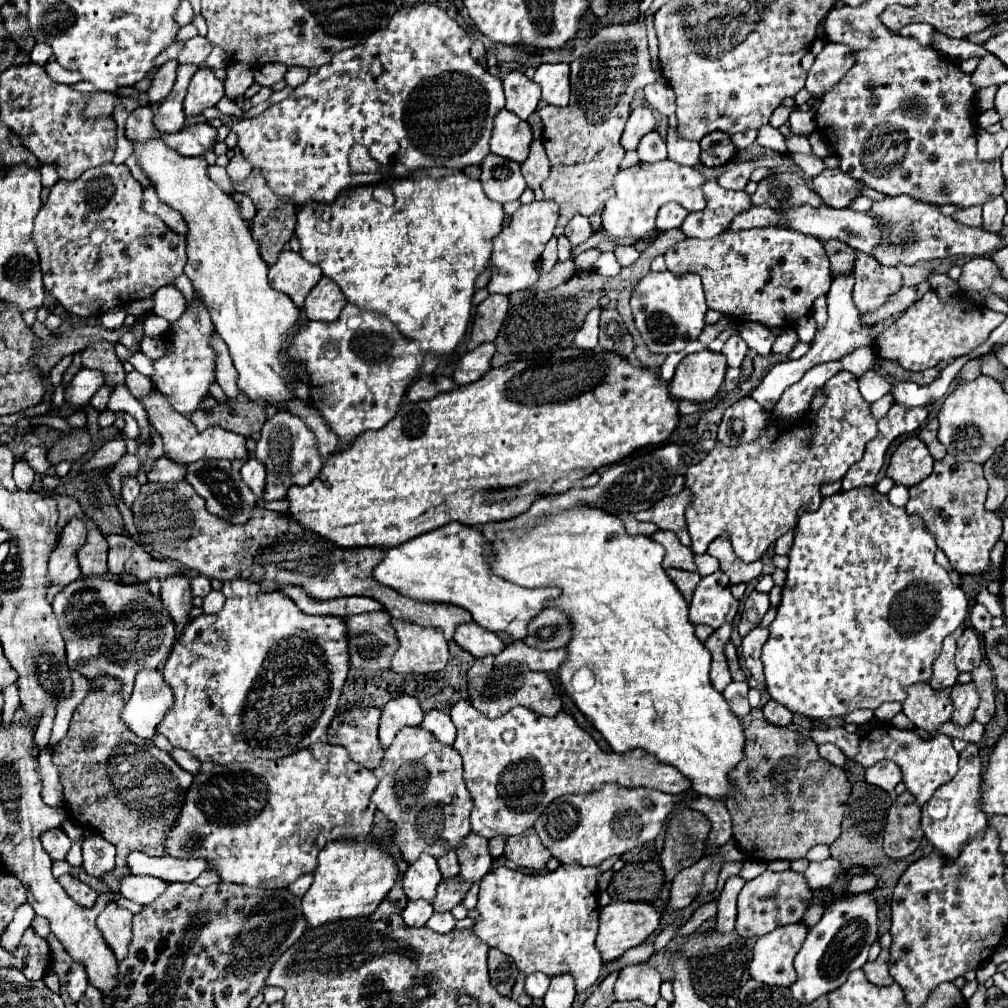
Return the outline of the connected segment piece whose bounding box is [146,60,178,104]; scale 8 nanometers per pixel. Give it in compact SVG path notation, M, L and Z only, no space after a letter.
M170 60L156 70L156 74L152 78L152 86L146 92L150 104L162 102L170 94L172 86L174 86L174 80L176 80L176 68L178 68L178 62Z

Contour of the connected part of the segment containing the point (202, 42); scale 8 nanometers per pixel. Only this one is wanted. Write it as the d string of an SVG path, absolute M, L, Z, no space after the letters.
M196 36L196 38L184 42L184 46L180 50L180 56L178 56L178 62L180 64L196 64L196 66L200 66L200 64L206 62L210 52L212 52L212 44L206 38Z

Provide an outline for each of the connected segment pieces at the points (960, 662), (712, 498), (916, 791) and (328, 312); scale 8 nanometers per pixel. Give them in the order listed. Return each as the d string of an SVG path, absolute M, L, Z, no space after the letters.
M966 628L962 638L958 640L958 650L956 650L956 668L960 672L972 672L978 664L982 662L982 650L980 650L980 640L976 630Z
M838 372L826 382L824 392L826 404L816 414L816 420L804 416L796 422L770 422L770 426L762 432L762 436L756 442L736 448L726 448L718 442L700 464L688 468L686 488L692 490L694 502L692 506L688 506L686 522L692 538L690 548L694 550L694 554L704 554L714 538L728 532L736 556L740 556L744 562L754 562L782 534L796 528L796 516L800 508L808 506L816 510L820 506L820 486L824 482L842 480L848 468L862 458L866 444L876 436L878 428L874 416L870 414L870 404L864 402L858 392L858 382L854 374Z
M890 724L878 726L860 738L860 752L854 758L864 768L874 766L880 760L892 760L902 768L906 788L916 796L916 804L922 806L930 800L936 788L952 780L958 772L958 752L952 746L952 740L944 734L936 734L930 740L918 736L916 730L900 730Z
M322 276L320 282L314 286L314 290L308 294L304 302L306 316L310 320L322 320L322 322L334 322L338 320L340 310L346 306L346 298L336 282Z

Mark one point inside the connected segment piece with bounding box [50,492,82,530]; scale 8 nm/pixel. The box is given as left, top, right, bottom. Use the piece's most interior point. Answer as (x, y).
(68, 506)

